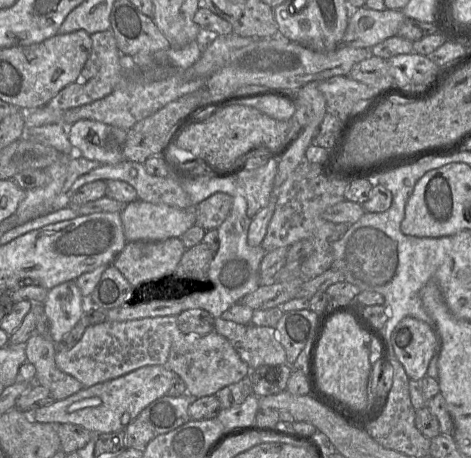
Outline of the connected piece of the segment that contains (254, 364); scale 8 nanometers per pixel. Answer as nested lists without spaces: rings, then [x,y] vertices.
[[[215,318],[215,332],[224,336],[250,369],[286,363],[286,352],[275,328],[242,325]]]

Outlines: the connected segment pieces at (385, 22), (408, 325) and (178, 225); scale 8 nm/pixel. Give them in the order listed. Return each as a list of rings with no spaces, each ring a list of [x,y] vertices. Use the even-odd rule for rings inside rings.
[[[351,9],[341,45],[371,49],[387,38],[396,36],[405,18],[402,10]]]
[[[405,317],[395,327],[391,343],[409,379],[421,381],[427,376],[429,363],[438,345],[438,333],[432,326]]]
[[[139,199],[124,204],[120,216],[127,242],[181,238],[196,224],[195,206],[190,211]]]

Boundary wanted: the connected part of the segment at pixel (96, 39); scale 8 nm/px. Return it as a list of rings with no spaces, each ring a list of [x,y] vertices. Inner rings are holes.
[[[112,30],[93,33],[92,50],[78,78],[64,87],[47,104],[50,108],[63,111],[90,104],[111,93],[117,84],[122,70],[122,54],[120,53]]]

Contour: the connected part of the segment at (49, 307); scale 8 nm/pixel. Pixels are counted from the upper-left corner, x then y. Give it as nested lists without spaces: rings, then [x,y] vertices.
[[[67,281],[48,290],[42,305],[50,322],[50,339],[56,344],[80,321],[87,300],[75,281]]]

